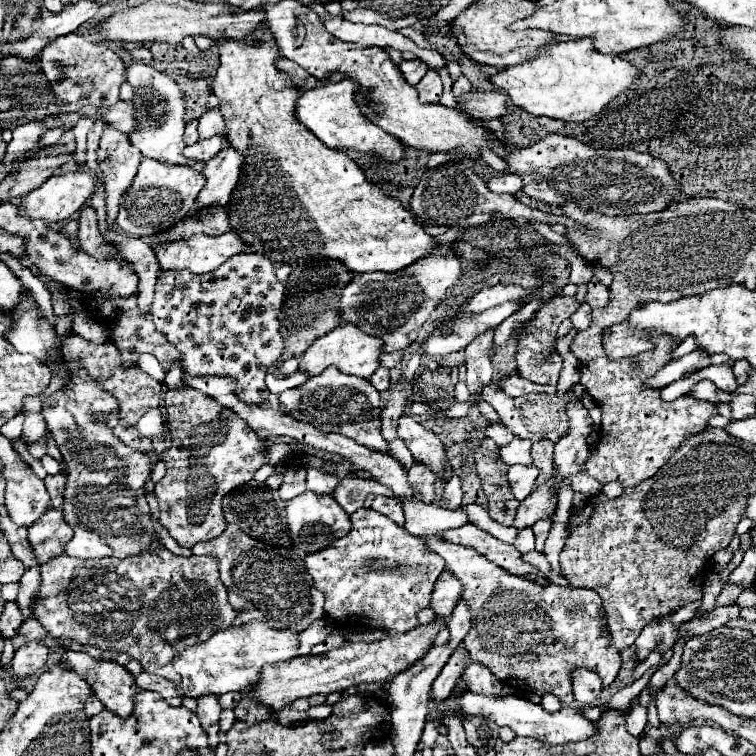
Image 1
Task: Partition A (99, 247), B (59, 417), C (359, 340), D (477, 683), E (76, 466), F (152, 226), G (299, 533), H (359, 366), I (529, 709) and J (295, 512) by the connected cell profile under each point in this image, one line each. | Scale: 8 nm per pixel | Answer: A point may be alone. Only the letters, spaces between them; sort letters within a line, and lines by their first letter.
A
B E
C H
D
F
G J
I

